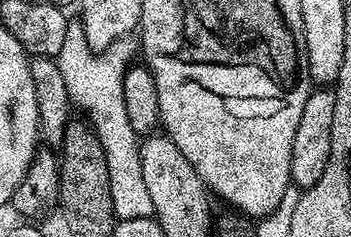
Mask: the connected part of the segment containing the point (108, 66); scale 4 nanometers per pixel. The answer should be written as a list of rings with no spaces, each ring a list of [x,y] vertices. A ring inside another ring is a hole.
[[[72,18],[66,26],[62,50],[54,58],[58,70],[62,70],[69,101],[85,112],[81,113],[98,134],[98,142],[102,142],[102,154],[106,154],[106,170],[110,174],[110,202],[114,202],[117,221],[146,218],[154,213],[154,201],[142,179],[140,140],[130,126],[130,118],[126,118],[126,98],[122,94],[122,82],[133,63],[132,55],[137,52],[137,41],[131,35],[120,37],[108,49],[95,52],[86,42],[81,21]]]

